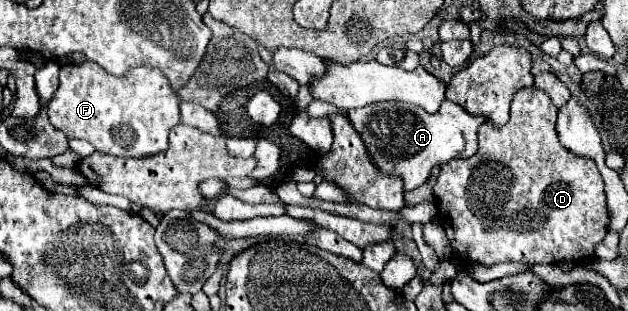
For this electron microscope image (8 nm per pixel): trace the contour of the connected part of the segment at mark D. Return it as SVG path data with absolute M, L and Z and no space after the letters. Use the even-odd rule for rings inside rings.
M524 88L514 96L514 104L510 108L510 120L502 126L502 128L494 128L494 124L486 122L482 124L482 128L478 130L478 152L472 158L466 160L452 160L442 164L440 168L440 176L434 184L434 194L436 194L436 204L438 204L438 220L442 224L442 228L446 230L446 236L454 248L454 252L464 258L464 260L476 260L480 264L498 264L498 262L522 262L522 264L560 264L560 262L586 262L590 258L594 258L594 248L596 244L600 244L604 240L604 236L608 234L608 224L610 224L610 216L608 216L608 208L606 208L606 194L604 194L604 180L596 168L596 162L588 156L578 156L570 150L566 150L560 140L558 140L558 132L556 132L556 120L558 120L558 108L554 106L554 102L546 96L546 92L536 90L536 88Z

